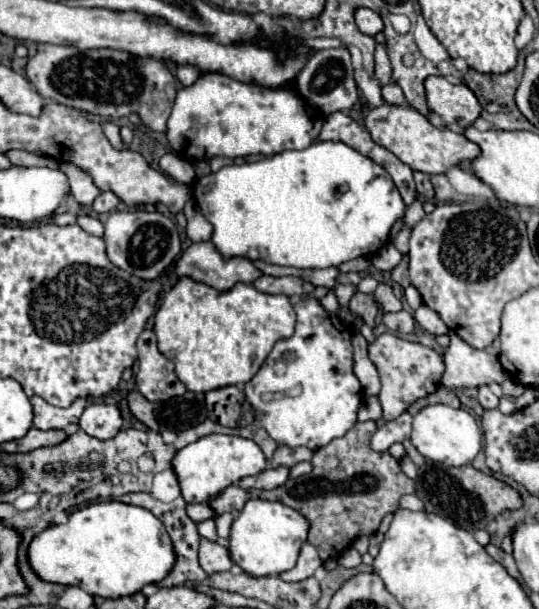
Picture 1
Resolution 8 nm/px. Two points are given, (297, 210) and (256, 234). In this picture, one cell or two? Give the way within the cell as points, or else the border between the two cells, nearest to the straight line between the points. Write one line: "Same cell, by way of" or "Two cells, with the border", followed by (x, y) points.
Same cell, by way of (274, 214)

